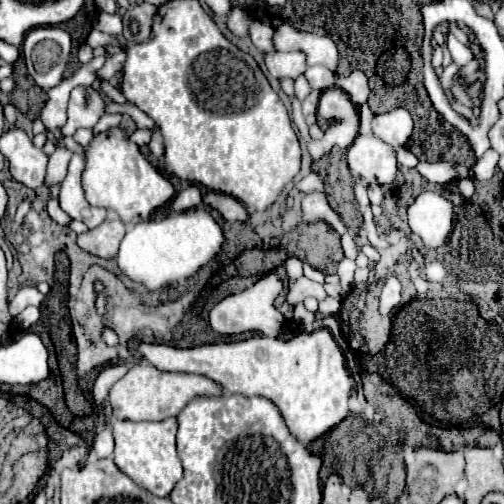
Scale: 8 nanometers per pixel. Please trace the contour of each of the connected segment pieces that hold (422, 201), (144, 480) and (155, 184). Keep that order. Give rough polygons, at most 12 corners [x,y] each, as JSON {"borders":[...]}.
{"borders":[[[421,193],[407,209],[411,231],[443,247],[453,231],[454,206]],[[175,417],[115,421],[113,461],[169,497],[183,477]],[[121,127],[95,133],[81,175],[125,225],[175,197]]]}

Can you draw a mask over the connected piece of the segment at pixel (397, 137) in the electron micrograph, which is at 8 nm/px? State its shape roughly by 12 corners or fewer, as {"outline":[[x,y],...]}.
{"outline":[[397,107],[373,117],[373,133],[397,153],[411,139],[413,119]]}

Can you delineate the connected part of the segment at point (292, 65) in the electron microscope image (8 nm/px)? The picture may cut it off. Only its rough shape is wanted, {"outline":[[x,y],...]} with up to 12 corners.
{"outline":[[301,51],[267,53],[267,69],[277,79],[305,73]]}

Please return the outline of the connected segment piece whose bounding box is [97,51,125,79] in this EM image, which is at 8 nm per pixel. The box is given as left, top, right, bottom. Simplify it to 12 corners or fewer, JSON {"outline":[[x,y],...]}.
{"outline":[[125,51],[107,57],[97,79],[111,79],[121,71]]}

